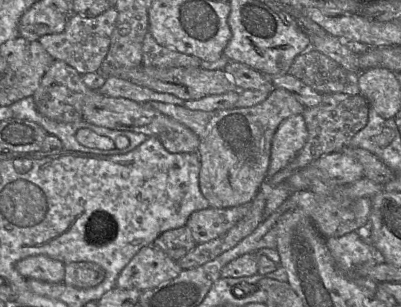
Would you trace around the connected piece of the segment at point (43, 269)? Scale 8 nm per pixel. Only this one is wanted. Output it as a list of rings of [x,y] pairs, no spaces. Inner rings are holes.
[[[34,255],[19,260],[16,269],[26,279],[50,283],[64,282],[65,264],[45,255]]]

